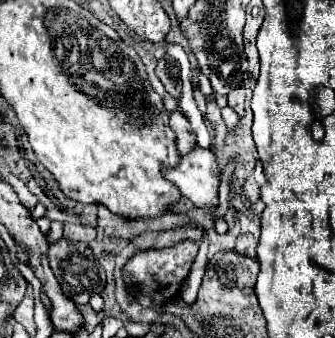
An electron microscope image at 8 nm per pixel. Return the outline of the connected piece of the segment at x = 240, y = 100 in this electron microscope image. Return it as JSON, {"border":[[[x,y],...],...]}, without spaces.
{"border":[[[236,87],[234,91],[228,93],[228,105],[242,117],[244,115],[244,89]]]}

